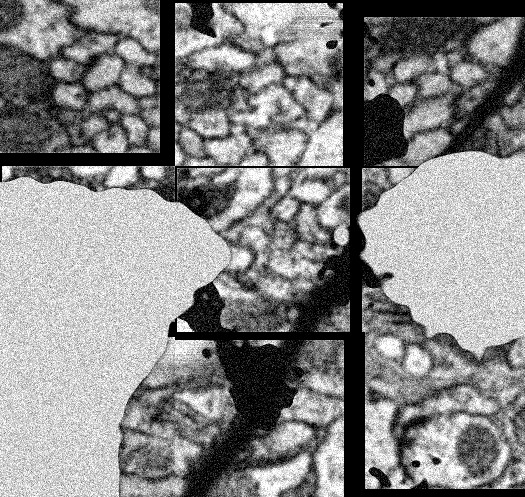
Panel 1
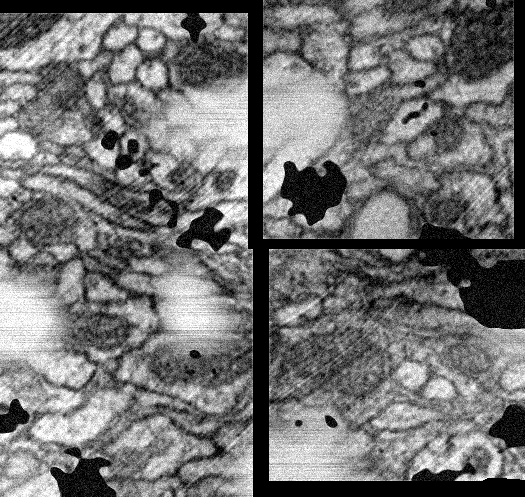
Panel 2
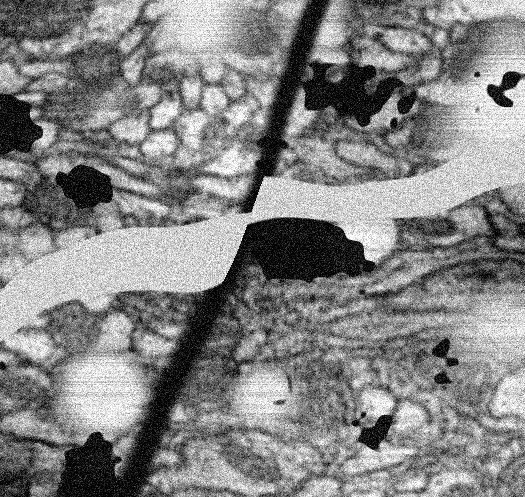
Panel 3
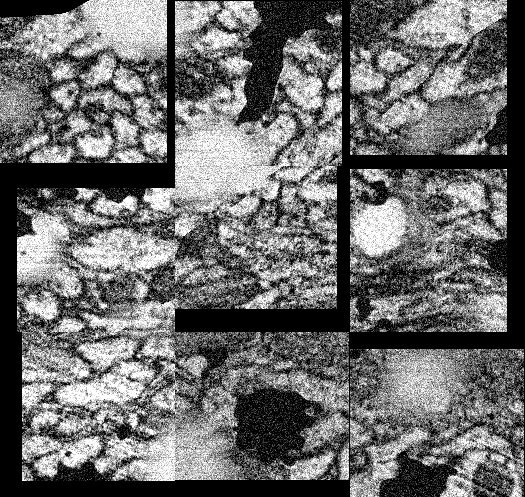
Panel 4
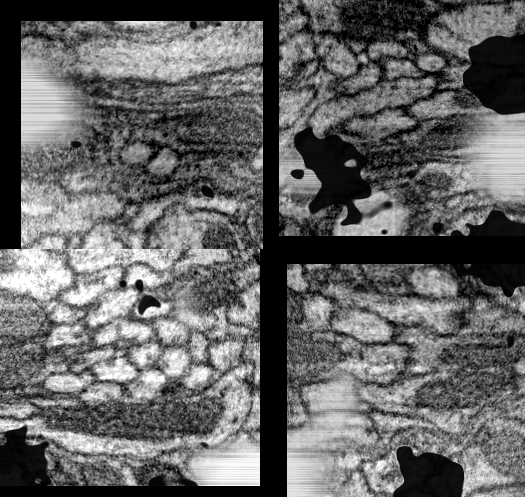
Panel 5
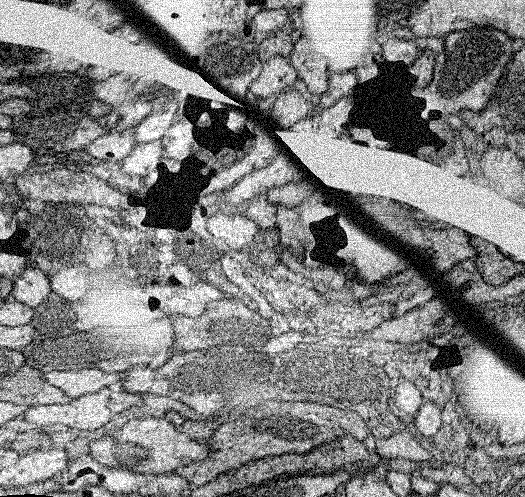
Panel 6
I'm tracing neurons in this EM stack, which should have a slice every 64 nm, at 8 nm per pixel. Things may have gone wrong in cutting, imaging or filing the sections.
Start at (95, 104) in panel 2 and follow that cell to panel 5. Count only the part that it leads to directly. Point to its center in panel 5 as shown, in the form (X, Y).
(60, 336)

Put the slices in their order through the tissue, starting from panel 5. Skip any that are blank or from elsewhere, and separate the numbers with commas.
5, 1, 4, 6, 3, 2

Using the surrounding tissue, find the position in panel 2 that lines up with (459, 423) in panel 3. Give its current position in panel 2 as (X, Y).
(474, 395)

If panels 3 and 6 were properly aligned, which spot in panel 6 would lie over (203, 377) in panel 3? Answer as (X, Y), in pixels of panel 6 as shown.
(242, 366)

